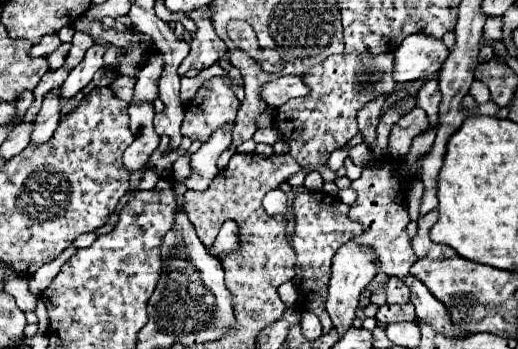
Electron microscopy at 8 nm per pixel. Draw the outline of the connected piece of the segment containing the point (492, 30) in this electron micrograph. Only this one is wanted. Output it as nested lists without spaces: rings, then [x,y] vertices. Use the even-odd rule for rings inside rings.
[[[487,19],[483,33],[485,33],[485,41],[489,45],[499,41],[501,39],[501,19]]]

